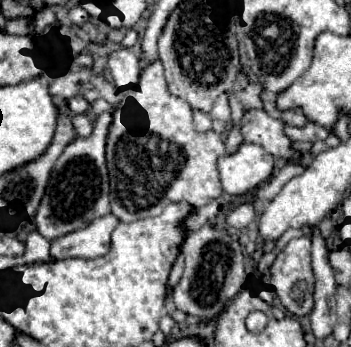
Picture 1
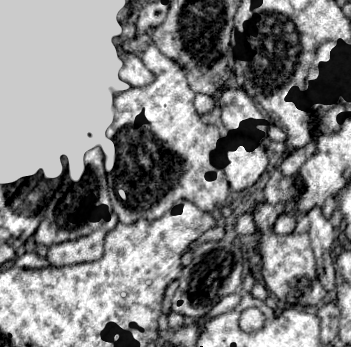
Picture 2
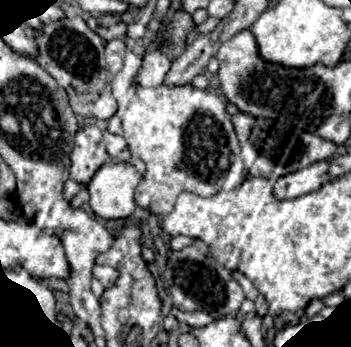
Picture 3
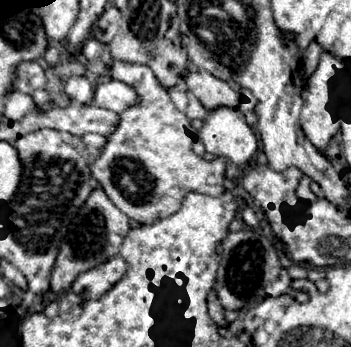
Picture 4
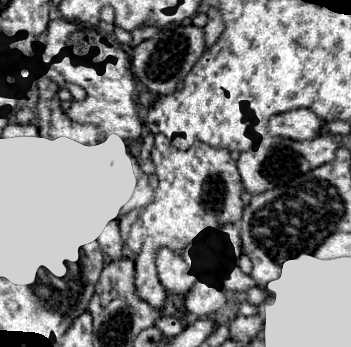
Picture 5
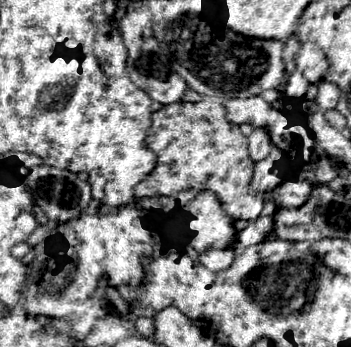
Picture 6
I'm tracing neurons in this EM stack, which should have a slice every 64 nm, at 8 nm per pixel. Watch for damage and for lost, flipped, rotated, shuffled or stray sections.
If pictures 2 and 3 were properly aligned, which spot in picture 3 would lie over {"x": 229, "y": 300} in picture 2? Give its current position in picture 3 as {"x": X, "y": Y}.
{"x": 195, "y": 314}

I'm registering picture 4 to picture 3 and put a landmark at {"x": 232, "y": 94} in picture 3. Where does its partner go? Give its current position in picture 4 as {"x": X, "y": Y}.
{"x": 78, "y": 168}

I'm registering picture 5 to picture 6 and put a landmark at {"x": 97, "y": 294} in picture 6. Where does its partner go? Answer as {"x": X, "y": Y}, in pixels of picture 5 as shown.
{"x": 61, "y": 81}

